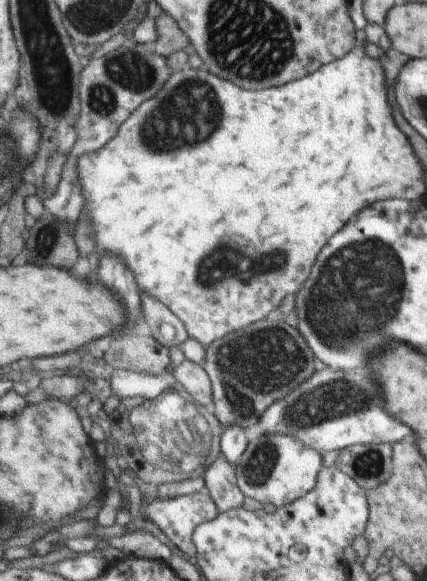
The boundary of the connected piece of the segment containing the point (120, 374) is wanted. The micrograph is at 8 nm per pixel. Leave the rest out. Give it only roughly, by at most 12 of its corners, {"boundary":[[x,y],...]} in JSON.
{"boundary":[[114,371],[111,393],[154,401],[171,386],[171,374]]}

